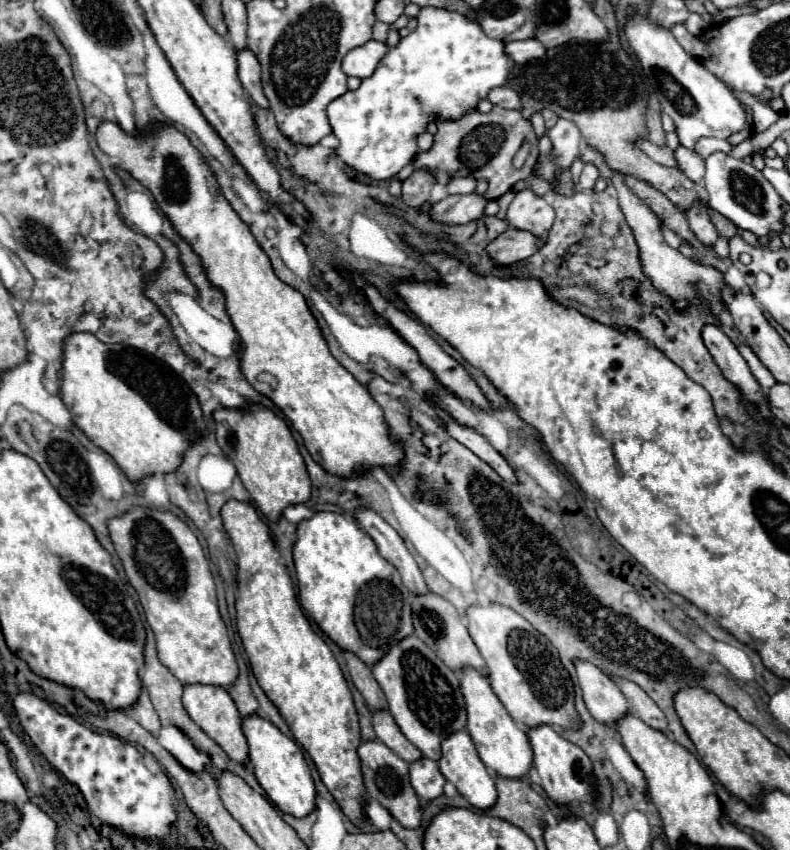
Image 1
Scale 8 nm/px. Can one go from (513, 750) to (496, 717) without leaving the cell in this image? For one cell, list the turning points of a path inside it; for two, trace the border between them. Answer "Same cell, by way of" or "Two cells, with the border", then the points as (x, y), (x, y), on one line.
Same cell, by way of (515, 740)

